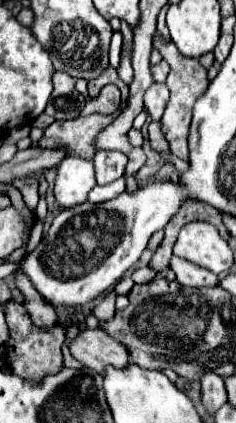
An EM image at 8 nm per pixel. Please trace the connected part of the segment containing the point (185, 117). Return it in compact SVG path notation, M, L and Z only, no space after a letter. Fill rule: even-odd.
M155 35L155 49L161 51L163 59L171 65L171 73L167 77L167 87L171 91L171 99L165 107L163 119L161 119L161 129L171 145L171 153L179 159L189 159L189 147L187 147L187 135L189 135L189 125L191 125L191 109L195 105L195 101L205 95L207 87L209 87L209 79L207 79L207 71L203 69L203 65L197 59L185 57L177 51L177 47L173 43L163 43L159 39L161 35Z

